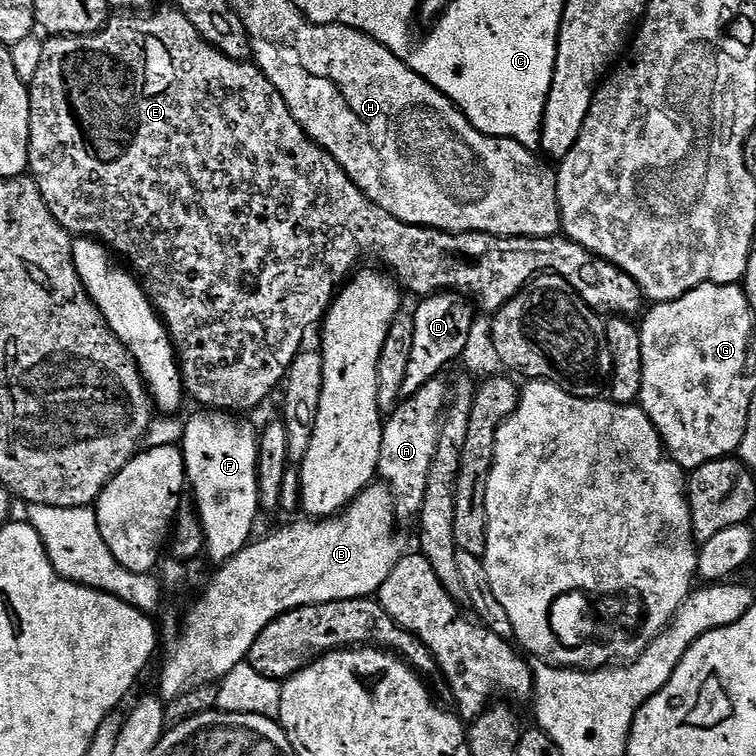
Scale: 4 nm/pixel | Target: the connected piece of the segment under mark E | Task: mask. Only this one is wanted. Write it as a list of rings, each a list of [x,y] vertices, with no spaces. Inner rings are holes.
[[[172,6],[172,8],[160,8],[160,9],[158,9],[158,8],[159,8],[159,7],[157,7],[157,8],[156,8],[156,9],[155,9],[155,12],[156,12],[156,11],[157,11],[157,12],[156,12],[156,16],[148,16],[148,15],[152,15],[152,14],[116,14],[116,15],[113,15],[113,16],[112,16],[112,17],[111,17],[111,19],[109,19],[109,21],[108,21],[108,23],[107,23],[107,24],[105,24],[105,25],[104,25],[104,27],[103,27],[103,28],[101,28],[101,29],[100,29],[100,31],[99,31],[99,32],[95,32],[95,33],[94,33],[94,34],[90,34],[90,35],[89,35],[89,36],[61,36],[61,35],[53,35],[53,36],[52,36],[52,37],[51,37],[51,39],[49,39],[49,40],[48,40],[48,41],[47,41],[47,43],[45,43],[45,45],[44,45],[44,49],[43,49],[43,50],[42,50],[42,60],[41,60],[41,61],[40,61],[40,63],[39,63],[39,65],[38,65],[38,72],[37,72],[37,74],[36,74],[36,75],[35,75],[35,76],[34,76],[34,80],[33,80],[33,81],[32,81],[32,83],[31,83],[31,85],[30,85],[30,91],[29,91],[29,94],[28,94],[28,97],[29,97],[29,98],[30,98],[30,138],[29,138],[29,139],[28,139],[28,167],[29,167],[29,169],[30,169],[30,172],[31,172],[31,175],[32,175],[32,176],[33,176],[33,177],[34,177],[34,179],[35,179],[35,182],[36,182],[36,185],[38,185],[38,186],[39,186],[39,188],[40,188],[40,193],[41,193],[41,194],[42,194],[42,198],[43,198],[43,199],[44,199],[44,200],[45,200],[45,202],[47,202],[47,203],[48,203],[48,209],[49,209],[49,210],[50,210],[50,214],[54,214],[54,218],[55,218],[55,219],[56,219],[56,221],[58,221],[58,222],[59,222],[59,224],[61,224],[61,225],[62,225],[62,227],[63,227],[63,228],[66,228],[66,229],[68,229],[68,231],[69,231],[69,233],[72,233],[72,234],[79,234],[79,235],[80,235],[80,236],[81,236],[81,237],[84,237],[84,238],[95,238],[95,239],[97,239],[97,240],[99,240],[99,241],[101,241],[101,242],[103,242],[103,243],[104,243],[104,244],[105,244],[105,245],[107,245],[107,247],[108,247],[108,248],[109,248],[109,249],[111,249],[111,251],[112,251],[112,252],[113,252],[113,253],[116,253],[116,252],[121,252],[121,254],[122,254],[122,255],[124,255],[124,256],[128,256],[128,260],[129,260],[129,262],[128,262],[128,261],[127,261],[127,263],[128,263],[128,264],[129,264],[129,265],[131,265],[131,267],[132,267],[132,268],[133,268],[133,269],[135,269],[135,271],[136,271],[136,272],[137,272],[137,273],[138,273],[138,279],[139,279],[139,281],[140,281],[140,283],[141,283],[141,284],[143,284],[143,285],[144,285],[144,290],[145,290],[145,292],[147,292],[147,294],[148,294],[148,299],[149,299],[149,300],[151,300],[151,301],[152,301],[152,304],[153,304],[153,306],[154,306],[154,307],[155,307],[155,308],[156,308],[156,310],[157,310],[157,312],[159,312],[159,313],[160,313],[160,315],[161,315],[161,317],[162,317],[162,319],[163,319],[163,321],[164,321],[164,323],[165,323],[165,324],[167,324],[167,325],[168,325],[168,335],[169,335],[169,336],[171,336],[171,338],[172,338],[172,342],[173,342],[173,344],[175,344],[175,345],[176,345],[176,351],[177,351],[177,353],[178,353],[178,359],[179,359],[179,361],[180,361],[180,363],[181,363],[181,365],[182,365],[182,375],[183,375],[183,378],[184,378],[184,386],[185,386],[185,389],[186,389],[186,392],[187,392],[187,395],[188,395],[188,396],[189,396],[189,397],[191,397],[191,399],[192,399],[192,396],[193,396],[193,398],[194,398],[194,399],[196,399],[196,400],[197,400],[197,402],[198,402],[198,403],[200,403],[200,404],[205,404],[205,406],[206,406],[206,407],[208,407],[208,408],[225,408],[225,410],[226,410],[226,411],[228,411],[228,412],[226,412],[226,413],[228,413],[228,414],[234,414],[234,413],[230,413],[230,412],[244,412],[244,414],[248,414],[248,413],[251,413],[251,411],[252,411],[252,409],[254,409],[254,408],[256,408],[256,407],[257,407],[257,405],[259,405],[259,404],[260,404],[260,403],[261,403],[261,402],[262,402],[262,401],[263,401],[263,400],[265,400],[265,398],[266,398],[266,397],[267,397],[267,396],[268,396],[268,395],[269,395],[269,394],[270,394],[270,393],[268,393],[268,392],[270,392],[270,391],[272,391],[272,390],[273,390],[273,389],[274,389],[274,388],[275,388],[275,387],[276,387],[276,389],[277,389],[277,388],[278,388],[278,387],[279,387],[279,386],[280,386],[280,385],[281,385],[281,382],[282,382],[282,381],[283,381],[283,380],[284,380],[284,379],[285,379],[285,377],[287,377],[287,375],[288,375],[288,368],[289,368],[289,366],[291,366],[291,365],[292,365],[292,363],[293,363],[293,362],[295,362],[295,360],[296,360],[296,358],[297,358],[297,356],[299,356],[299,355],[300,355],[300,353],[301,353],[301,351],[302,351],[302,345],[300,345],[300,343],[302,343],[302,342],[303,342],[303,340],[304,340],[304,331],[306,331],[306,330],[307,330],[307,328],[308,328],[308,327],[310,327],[310,326],[311,326],[311,324],[316,324],[316,325],[319,325],[319,324],[320,324],[320,323],[321,323],[321,321],[323,321],[323,319],[324,319],[324,317],[325,317],[325,316],[327,316],[327,314],[328,314],[328,306],[329,306],[329,303],[330,303],[330,301],[331,301],[331,300],[332,300],[332,299],[333,299],[333,297],[335,297],[335,295],[336,295],[336,293],[337,293],[337,291],[338,291],[338,289],[339,289],[339,288],[340,288],[340,287],[341,287],[341,285],[343,285],[343,284],[344,284],[344,283],[345,283],[345,280],[346,280],[346,277],[347,277],[347,276],[348,276],[348,275],[349,275],[349,273],[351,273],[351,272],[352,272],[352,271],[353,271],[353,269],[355,269],[355,268],[356,268],[356,267],[357,267],[357,265],[356,265],[356,266],[355,266],[355,264],[356,264],[356,259],[358,259],[358,258],[359,258],[359,256],[360,256],[360,251],[364,251],[364,252],[368,252],[368,251],[370,251],[370,250],[371,250],[371,248],[372,248],[372,247],[374,247],[374,246],[375,246],[375,244],[380,244],[380,256],[381,256],[381,258],[382,258],[382,259],[384,259],[384,260],[385,260],[385,262],[386,262],[386,263],[388,263],[388,264],[389,264],[389,266],[388,266],[388,265],[387,265],[387,267],[388,267],[388,268],[389,268],[389,269],[392,269],[392,268],[397,268],[397,270],[398,270],[398,271],[400,271],[400,272],[401,272],[401,274],[402,274],[402,275],[404,275],[404,280],[405,280],[405,281],[404,281],[404,280],[403,280],[403,283],[404,283],[404,284],[405,284],[405,285],[406,285],[406,288],[407,288],[407,284],[406,284],[406,283],[408,283],[408,288],[409,288],[409,290],[410,290],[410,291],[412,291],[412,292],[417,292],[417,294],[418,294],[418,295],[417,295],[417,297],[420,297],[420,298],[423,298],[423,297],[425,297],[425,296],[431,296],[431,295],[433,295],[433,294],[439,294],[439,293],[441,293],[441,292],[443,292],[443,291],[445,291],[445,290],[451,290],[451,291],[452,291],[452,292],[453,292],[453,293],[456,293],[456,294],[467,294],[467,295],[468,295],[468,296],[469,296],[469,297],[472,297],[472,296],[476,296],[476,300],[477,300],[477,301],[476,301],[476,300],[475,300],[475,303],[476,303],[476,304],[477,304],[477,305],[478,305],[478,308],[479,308],[479,304],[478,304],[478,303],[480,303],[480,308],[481,308],[481,309],[480,309],[480,308],[479,308],[479,311],[480,311],[480,312],[481,312],[481,313],[483,313],[483,312],[482,312],[482,311],[484,311],[484,312],[488,312],[488,313],[487,313],[487,314],[494,314],[494,313],[495,313],[495,312],[496,312],[496,311],[498,311],[498,310],[499,310],[499,309],[500,309],[500,308],[501,308],[501,307],[502,307],[502,306],[503,306],[503,305],[504,305],[504,304],[505,304],[505,303],[506,303],[506,302],[510,302],[510,298],[514,298],[514,297],[515,297],[515,296],[516,296],[516,295],[518,295],[518,294],[519,294],[519,292],[520,292],[520,291],[521,291],[521,290],[523,290],[523,289],[524,289],[524,288],[525,288],[525,287],[526,287],[526,285],[528,285],[528,283],[530,283],[530,281],[531,281],[531,280],[534,280],[534,279],[536,279],[536,277],[537,277],[537,276],[539,276],[539,275],[541,275],[541,274],[551,274],[551,275],[553,275],[553,276],[561,276],[561,278],[562,278],[562,279],[563,279],[563,280],[565,280],[565,281],[566,281],[566,282],[570,282],[570,286],[571,286],[571,287],[572,287],[572,289],[574,289],[574,290],[575,290],[575,292],[577,292],[577,293],[578,293],[578,294],[579,294],[579,296],[580,296],[580,297],[581,297],[581,298],[582,298],[582,299],[584,299],[584,301],[585,301],[585,302],[586,302],[586,306],[587,306],[587,307],[588,307],[588,308],[591,308],[591,309],[592,309],[592,311],[593,311],[593,312],[595,312],[595,313],[597,313],[597,314],[599,314],[599,315],[600,315],[600,316],[601,316],[601,317],[604,317],[604,318],[607,318],[607,317],[609,317],[609,316],[626,316],[626,317],[629,317],[629,318],[636,318],[636,317],[639,317],[639,316],[640,316],[640,315],[641,315],[641,313],[643,313],[643,312],[644,312],[644,311],[645,311],[645,308],[646,308],[646,297],[645,297],[645,295],[644,295],[644,291],[642,291],[642,289],[641,289],[641,288],[640,288],[640,287],[639,287],[639,286],[638,286],[638,282],[637,282],[637,281],[636,281],[636,280],[635,280],[635,279],[634,279],[634,278],[630,278],[630,274],[626,274],[626,273],[625,273],[625,272],[623,272],[623,270],[622,270],[622,269],[620,269],[620,268],[619,268],[619,266],[618,266],[618,265],[616,265],[616,264],[612,264],[612,263],[611,263],[611,262],[610,262],[610,261],[608,261],[608,260],[603,260],[603,259],[602,259],[602,258],[601,258],[601,256],[596,256],[596,255],[594,255],[594,254],[593,254],[593,253],[592,253],[592,252],[591,252],[591,251],[590,251],[590,250],[586,250],[586,249],[585,249],[585,248],[583,248],[583,246],[582,246],[582,245],[580,245],[580,244],[579,244],[579,243],[578,243],[578,242],[574,242],[574,241],[573,241],[573,240],[569,240],[569,239],[568,239],[568,237],[567,237],[567,236],[565,236],[565,235],[563,235],[563,234],[557,234],[557,235],[554,235],[554,236],[491,236],[491,235],[490,235],[490,234],[486,234],[486,233],[485,233],[485,232],[441,232],[441,231],[440,231],[440,229],[438,229],[438,228],[421,228],[421,227],[420,227],[420,225],[418,225],[418,224],[406,224],[406,223],[404,223],[404,221],[403,221],[403,220],[399,220],[399,219],[398,219],[398,218],[394,218],[394,217],[393,217],[393,216],[391,216],[391,215],[390,215],[390,213],[389,213],[389,212],[387,212],[387,210],[385,210],[385,209],[384,209],[384,208],[380,208],[380,207],[379,207],[379,206],[377,206],[377,204],[374,204],[374,203],[372,203],[372,201],[371,201],[371,200],[369,200],[369,199],[368,199],[368,197],[367,197],[367,196],[365,196],[365,195],[364,195],[364,193],[363,193],[363,192],[361,192],[361,191],[360,191],[360,187],[358,187],[358,185],[357,185],[357,184],[355,184],[355,183],[354,183],[354,182],[353,182],[353,181],[352,181],[352,179],[351,179],[351,178],[350,178],[350,177],[349,177],[349,176],[347,176],[347,174],[346,174],[346,173],[344,173],[344,171],[343,171],[343,170],[342,170],[342,166],[338,166],[338,162],[337,162],[337,161],[336,161],[336,160],[335,160],[335,158],[333,158],[333,157],[332,157],[332,156],[331,156],[331,154],[330,154],[330,153],[328,153],[328,152],[325,152],[325,151],[324,151],[324,149],[322,149],[322,148],[320,148],[320,147],[318,147],[318,145],[317,145],[317,144],[316,144],[316,143],[315,143],[315,142],[313,142],[313,141],[312,141],[312,139],[311,139],[311,138],[310,138],[310,137],[308,137],[308,136],[307,136],[307,135],[306,135],[306,133],[305,133],[305,132],[304,132],[304,131],[303,131],[303,130],[302,130],[302,126],[298,126],[298,122],[297,122],[297,121],[296,121],[296,119],[295,119],[295,118],[294,118],[294,114],[290,114],[290,106],[286,106],[286,102],[285,102],[285,101],[284,101],[284,99],[283,99],[283,98],[282,98],[282,94],[278,94],[278,90],[277,90],[277,89],[276,89],[276,87],[274,87],[274,86],[273,86],[273,85],[272,85],[272,83],[270,83],[270,81],[269,81],[269,80],[268,80],[268,79],[267,79],[267,78],[265,78],[265,76],[264,76],[264,71],[262,71],[262,69],[260,69],[260,68],[257,68],[257,67],[256,67],[256,65],[255,65],[255,63],[252,63],[252,62],[248,62],[248,64],[243,64],[243,62],[242,62],[242,61],[240,61],[240,60],[236,60],[236,59],[240,59],[240,58],[233,58],[233,57],[232,57],[232,56],[231,56],[231,55],[229,55],[229,53],[226,53],[226,52],[220,52],[220,51],[219,51],[219,50],[218,50],[218,49],[217,49],[217,48],[215,48],[215,47],[214,47],[214,45],[212,45],[212,44],[207,44],[207,43],[206,43],[206,42],[205,42],[205,41],[204,41],[204,40],[203,40],[203,38],[201,38],[201,36],[200,36],[200,35],[199,35],[199,34],[198,34],[198,30],[194,30],[194,26],[193,26],[193,25],[192,25],[192,24],[191,24],[191,23],[190,23],[190,21],[189,21],[189,20],[188,20],[188,19],[187,19],[187,18],[186,18],[186,17],[185,17],[185,16],[184,16],[184,13],[183,13],[183,12],[181,12],[181,11],[180,11],[180,9],[179,9],[179,7],[176,7],[176,6]],[[292,172],[312,172],[312,176],[316,176],[316,180],[312,180],[312,212],[308,212],[308,196],[300,196],[300,192],[308,192],[308,188],[304,188],[304,184],[300,184],[300,180],[296,180],[296,176],[292,176]],[[308,216],[312,216],[312,236],[304,236],[304,232],[300,232],[300,220],[304,220],[304,224],[308,224]]]

